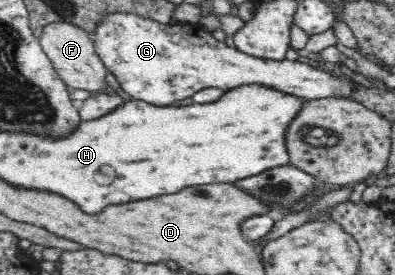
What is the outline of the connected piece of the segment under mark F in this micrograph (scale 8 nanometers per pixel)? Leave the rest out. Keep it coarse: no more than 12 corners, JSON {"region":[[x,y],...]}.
{"region":[[50,24],[39,39],[72,91],[118,97],[92,38]]}

